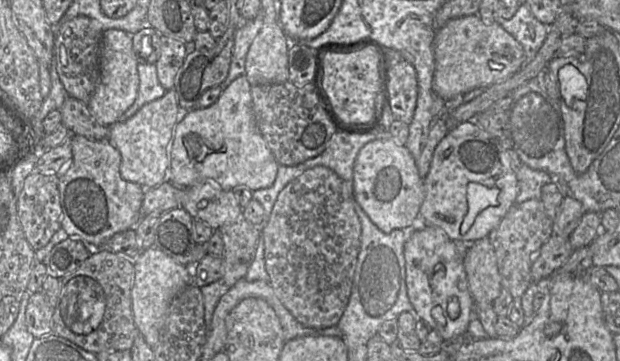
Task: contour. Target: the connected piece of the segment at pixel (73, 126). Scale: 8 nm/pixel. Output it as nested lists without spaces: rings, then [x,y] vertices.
[[[68,97],[60,107],[62,124],[70,133],[90,140],[109,139],[110,127],[101,124],[88,107],[88,103]]]

